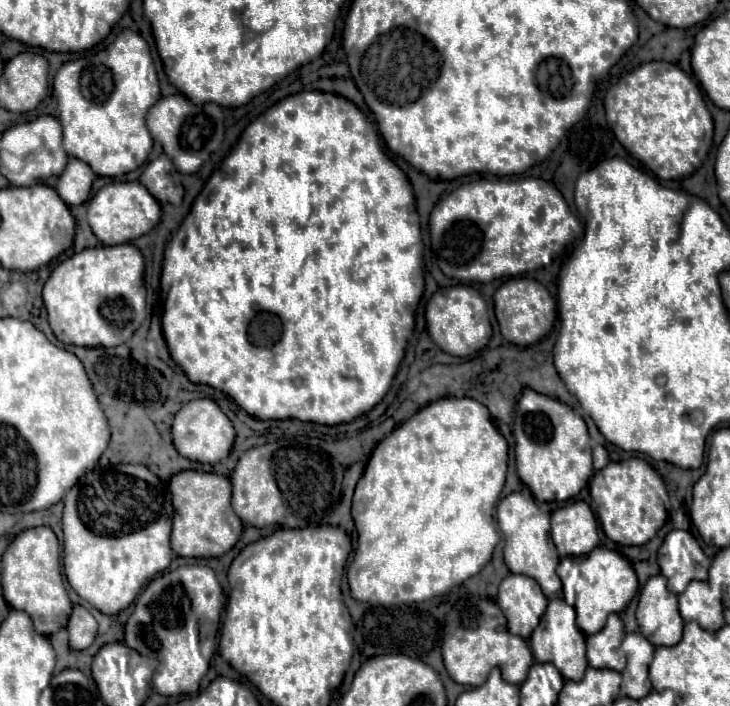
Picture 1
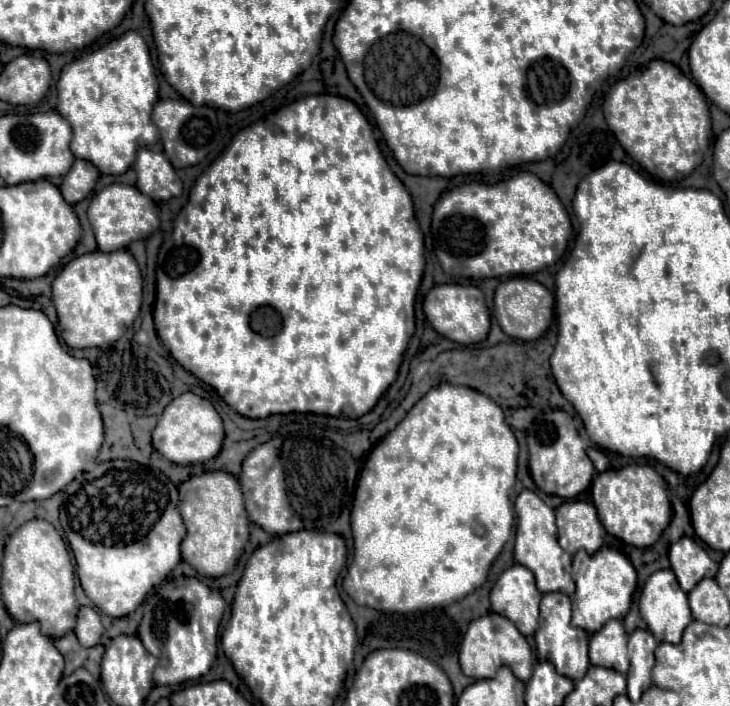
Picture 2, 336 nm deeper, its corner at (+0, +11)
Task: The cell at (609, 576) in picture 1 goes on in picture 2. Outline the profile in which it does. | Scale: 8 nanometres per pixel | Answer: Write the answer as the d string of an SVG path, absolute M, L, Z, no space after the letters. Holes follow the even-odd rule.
M602 546L598 552L577 552L572 560L572 578L576 589L570 596L572 602L572 624L586 632L598 632L608 620L622 620L630 608L632 596L637 589L637 573L632 562L618 550Z

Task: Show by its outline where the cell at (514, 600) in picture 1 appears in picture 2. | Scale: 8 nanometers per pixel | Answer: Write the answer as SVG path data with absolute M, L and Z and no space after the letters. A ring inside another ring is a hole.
M520 564L506 568L490 592L492 612L512 620L524 636L534 634L538 626L540 598L532 572Z

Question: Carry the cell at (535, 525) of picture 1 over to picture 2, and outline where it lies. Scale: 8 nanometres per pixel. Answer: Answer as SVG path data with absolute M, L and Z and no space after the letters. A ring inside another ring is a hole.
M522 490L516 496L514 502L514 510L518 516L518 524L516 524L516 546L514 546L514 558L518 564L526 566L528 570L532 570L532 574L536 576L536 586L540 588L540 592L564 592L564 594L572 594L574 592L574 582L570 578L572 570L572 556L565 553L560 544L558 544L558 536L556 536L556 518L554 518L554 510L550 506L546 506L537 493L532 490Z

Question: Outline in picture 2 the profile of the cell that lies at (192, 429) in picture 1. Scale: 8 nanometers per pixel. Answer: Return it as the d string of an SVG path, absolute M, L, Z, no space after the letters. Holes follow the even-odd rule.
M186 392L174 398L164 408L156 428L152 430L154 448L170 462L182 464L182 466L194 464L194 462L206 462L214 458L222 448L222 440L224 440L224 424L220 414L206 398L194 392Z

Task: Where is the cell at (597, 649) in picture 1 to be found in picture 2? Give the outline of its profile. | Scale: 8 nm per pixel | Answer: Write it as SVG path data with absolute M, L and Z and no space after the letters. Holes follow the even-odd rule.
M608 620L600 632L590 636L590 662L594 666L604 666L618 670L622 674L628 672L628 656L626 656L626 640L622 620Z

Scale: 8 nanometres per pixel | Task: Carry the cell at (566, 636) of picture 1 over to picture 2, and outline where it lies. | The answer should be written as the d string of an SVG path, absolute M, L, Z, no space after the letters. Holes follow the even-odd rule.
M548 592L542 596L540 602L540 624L534 634L536 640L536 652L540 660L548 660L554 664L556 672L562 676L568 676L572 680L584 678L588 672L590 660L588 660L588 634L582 628L572 626L570 620L570 598L562 592Z

